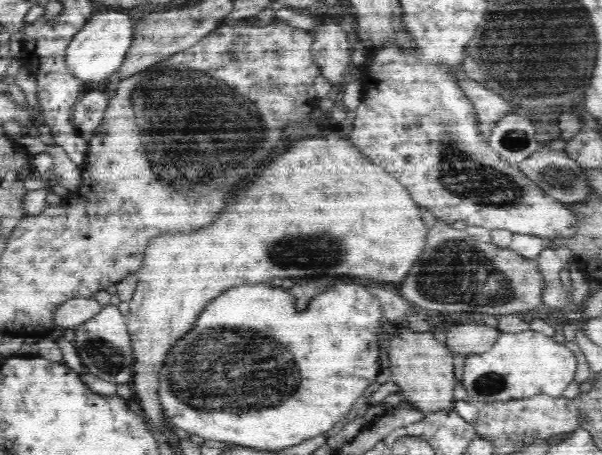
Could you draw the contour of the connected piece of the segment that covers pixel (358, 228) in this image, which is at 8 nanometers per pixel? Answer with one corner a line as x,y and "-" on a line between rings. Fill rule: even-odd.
329,132
325,136
307,136
303,140
291,142
265,168
261,168
259,174
247,182
247,186
235,188
231,192
229,202
225,204
225,208
207,226
203,226
199,230
193,230
193,232
165,232
165,234
159,232
159,236
153,236
149,240
149,244
147,244
147,248
142,254
141,266
135,272
137,284
135,290
133,290
133,296
128,302
129,314
126,317
126,326
135,352
131,388
135,390
136,397
139,399
138,404
133,406
144,409
146,415
150,416
152,423
156,424
161,430
171,431
158,401
157,367
161,367
162,360
165,359
170,344
175,343
176,339
179,339
183,334
186,334
186,331
190,330
191,323
197,318
197,314
201,312
201,306
205,306
205,302
209,302
209,298
213,298
213,296
221,294
223,290
227,290
227,288
241,282
269,280
269,278
277,278
277,276
279,278
305,278
305,276
309,276
311,280
319,280
319,278
325,278
325,276
355,276
355,278
379,280
379,282
395,282
395,280
405,278
410,266
413,266
417,254
421,252
421,242
425,242
425,234
427,234
427,228
423,226
423,222
419,218
419,210
417,210
417,206
413,206
407,190
397,182
397,178
393,174
389,174
381,166
369,162
361,154
361,150
355,144
351,144
347,138
343,138
337,132

